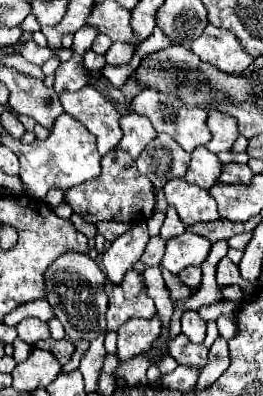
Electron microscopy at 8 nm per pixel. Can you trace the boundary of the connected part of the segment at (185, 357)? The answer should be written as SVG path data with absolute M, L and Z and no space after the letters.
M179 333L177 337L173 337L169 341L169 349L167 353L181 365L195 365L195 367L203 367L207 363L207 347L201 343L191 343L183 333Z

